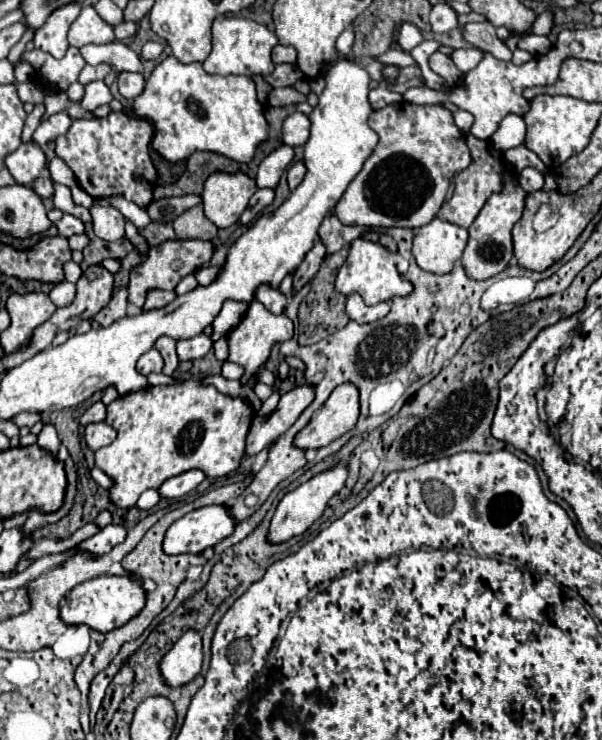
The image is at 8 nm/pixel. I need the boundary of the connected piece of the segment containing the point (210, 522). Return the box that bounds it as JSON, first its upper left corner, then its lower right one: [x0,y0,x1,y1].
[164,506,236,554]

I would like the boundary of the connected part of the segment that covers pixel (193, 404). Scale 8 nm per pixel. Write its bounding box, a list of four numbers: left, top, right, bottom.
[96,380,254,508]

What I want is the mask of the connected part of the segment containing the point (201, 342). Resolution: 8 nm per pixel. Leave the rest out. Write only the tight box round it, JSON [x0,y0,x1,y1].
[176,334,212,360]

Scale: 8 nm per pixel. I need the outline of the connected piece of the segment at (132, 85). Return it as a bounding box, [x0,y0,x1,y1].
[118,72,144,100]

